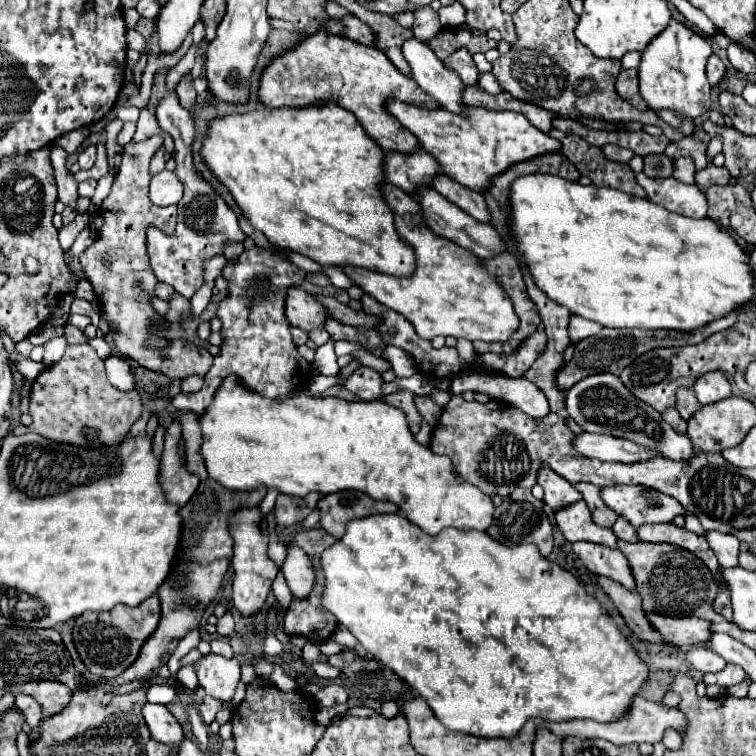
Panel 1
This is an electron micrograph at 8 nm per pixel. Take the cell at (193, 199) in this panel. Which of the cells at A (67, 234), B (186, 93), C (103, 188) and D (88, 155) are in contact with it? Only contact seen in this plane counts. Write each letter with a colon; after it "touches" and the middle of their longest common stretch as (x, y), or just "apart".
A: apart
B: touches (179, 101)
C: apart
D: apart

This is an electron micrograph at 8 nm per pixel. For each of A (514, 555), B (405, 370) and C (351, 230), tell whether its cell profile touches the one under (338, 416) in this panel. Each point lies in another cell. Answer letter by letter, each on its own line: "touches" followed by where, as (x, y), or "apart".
A: touches (440, 530)
B: apart
C: apart

